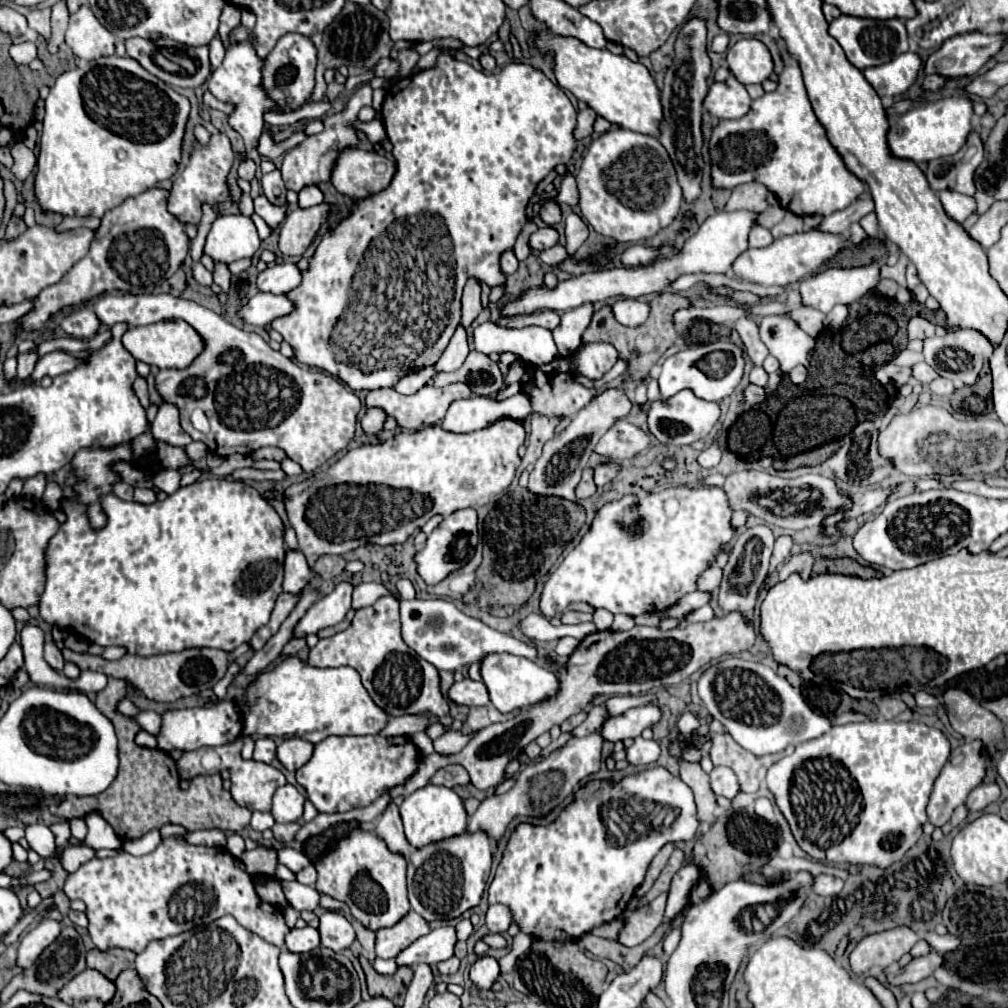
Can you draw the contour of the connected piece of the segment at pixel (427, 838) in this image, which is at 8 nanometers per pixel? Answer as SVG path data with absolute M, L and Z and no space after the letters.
M432 783L424 785L424 787L416 789L412 795L404 797L404 801L400 805L400 817L404 823L406 839L414 847L424 847L428 843L464 833L466 831L466 819L468 819L462 799L452 789L442 787L442 785L432 785Z

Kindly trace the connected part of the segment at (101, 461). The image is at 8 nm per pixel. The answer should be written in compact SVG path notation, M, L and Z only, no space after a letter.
M120 443L112 449L80 449L72 459L74 475L80 479L80 483L74 485L74 491L80 495L78 501L88 505L88 517L94 529L104 527L106 523L100 509L100 495L112 493L112 483L120 481L110 467L118 459L134 461L128 443Z

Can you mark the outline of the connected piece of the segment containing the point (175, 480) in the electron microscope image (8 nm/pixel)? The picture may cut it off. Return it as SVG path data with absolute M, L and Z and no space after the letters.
M160 469L154 475L154 485L164 493L174 493L180 487L180 473L174 469Z

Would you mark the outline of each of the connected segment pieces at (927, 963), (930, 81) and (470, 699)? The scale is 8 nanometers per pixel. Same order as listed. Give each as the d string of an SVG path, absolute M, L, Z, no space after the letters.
M930 951L930 953L924 955L924 957L914 957L906 967L890 971L886 977L888 977L888 983L890 983L890 985L918 983L918 981L922 981L924 977L930 977L938 967L942 967L942 963L944 963L944 957L942 957L940 953Z
M926 75L922 81L922 89L924 91L936 91L946 83L946 79L942 75Z
M466 677L460 683L454 683L448 697L452 701L458 701L466 707L474 707L474 705L490 705L490 697L488 697L488 689L482 681L472 681L470 677Z

